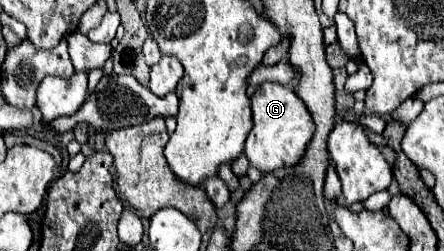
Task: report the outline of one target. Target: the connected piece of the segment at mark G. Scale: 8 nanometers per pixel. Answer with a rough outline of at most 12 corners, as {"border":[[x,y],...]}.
{"border":[[291,87],[251,95],[249,163],[261,173],[297,165],[315,131]]}

